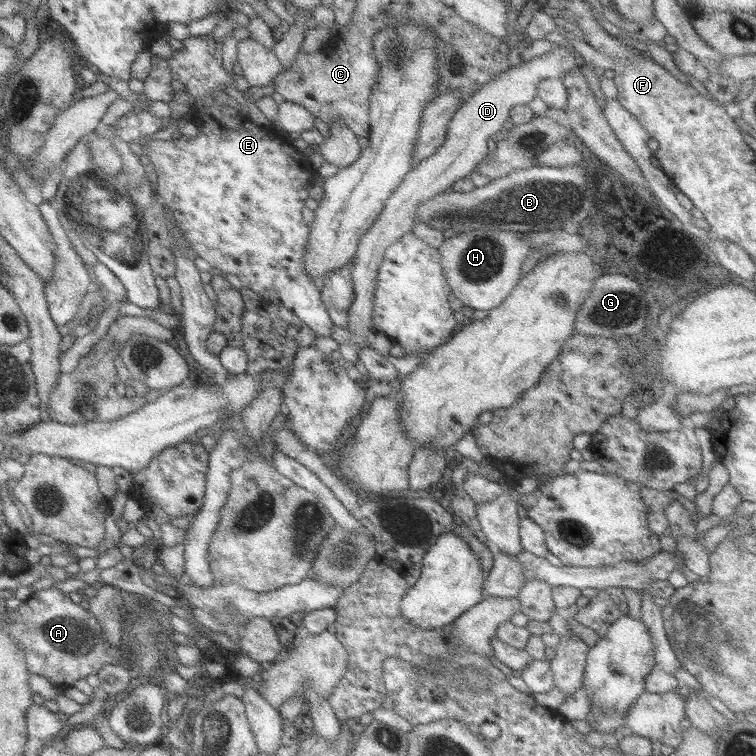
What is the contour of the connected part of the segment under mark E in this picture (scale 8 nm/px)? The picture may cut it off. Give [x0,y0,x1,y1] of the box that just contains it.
[145,34,334,338]

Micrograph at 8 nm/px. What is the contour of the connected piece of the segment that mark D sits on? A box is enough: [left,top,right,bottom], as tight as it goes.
[334,43,576,365]

